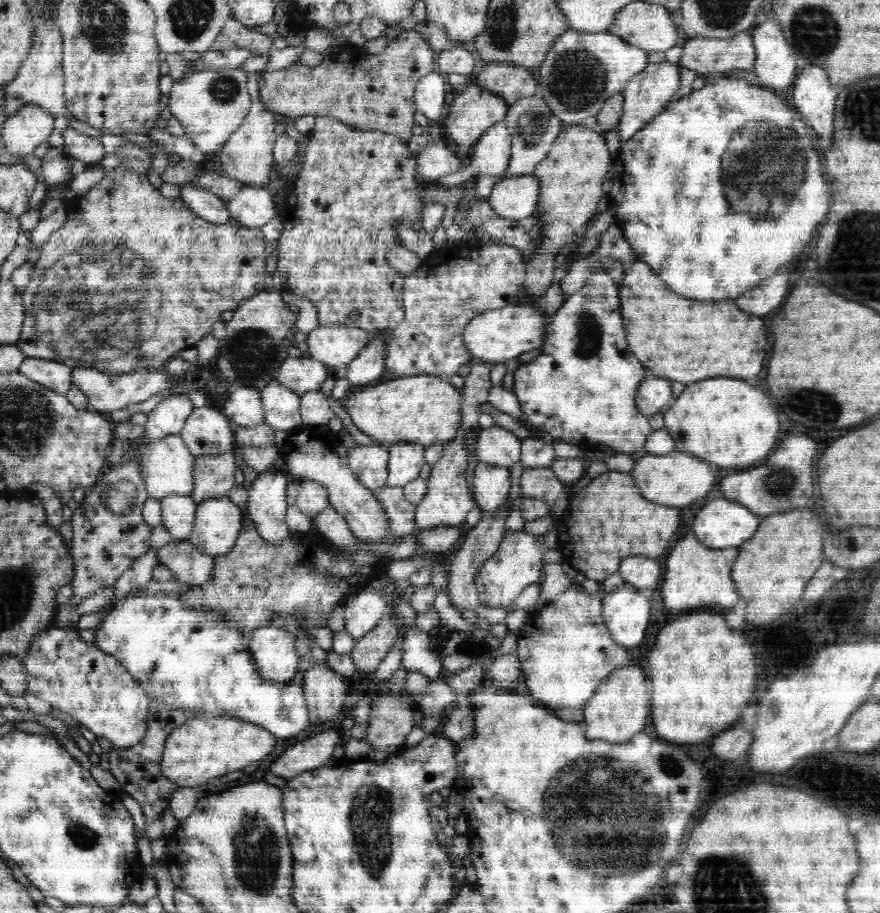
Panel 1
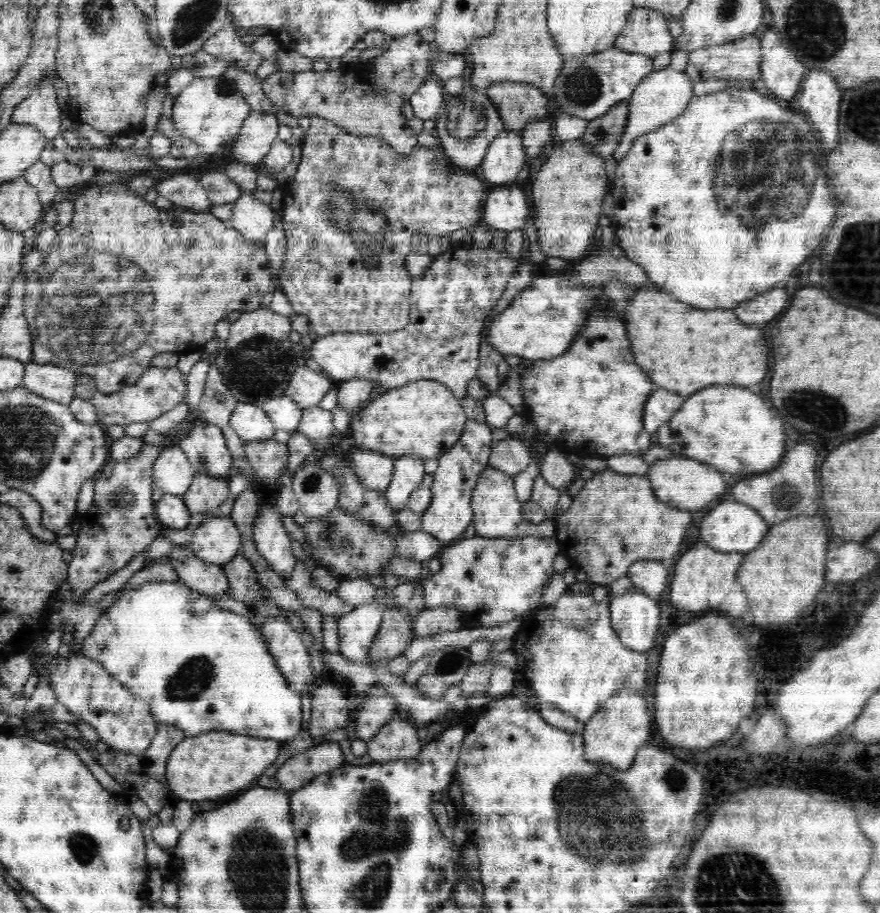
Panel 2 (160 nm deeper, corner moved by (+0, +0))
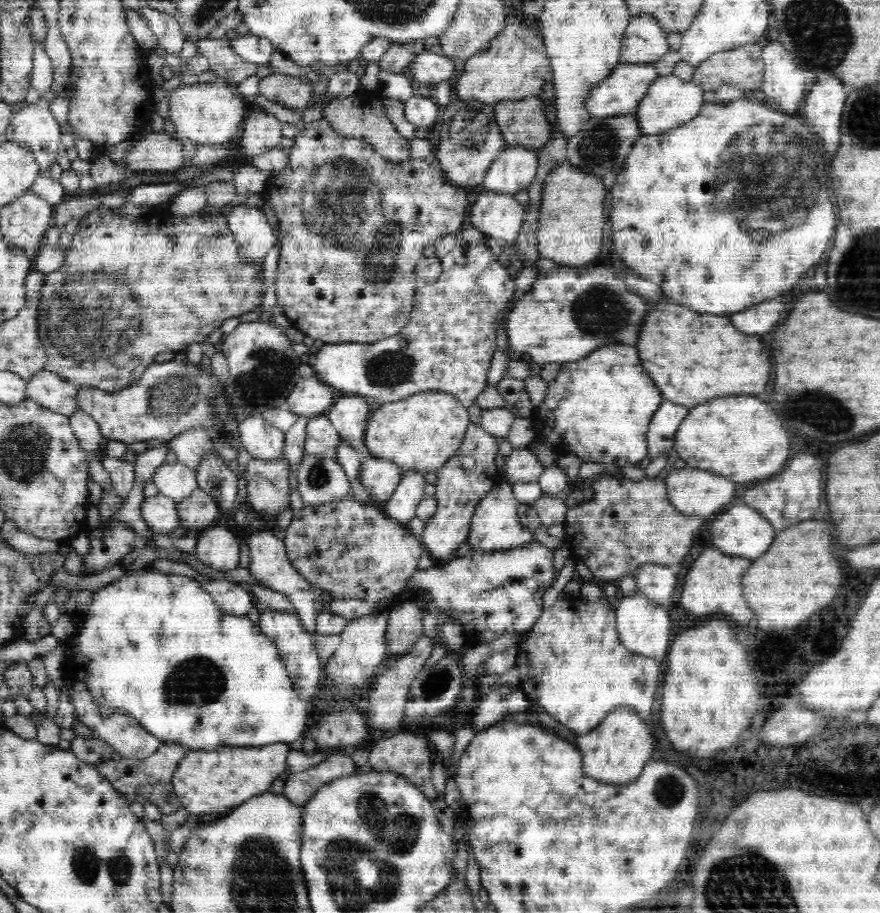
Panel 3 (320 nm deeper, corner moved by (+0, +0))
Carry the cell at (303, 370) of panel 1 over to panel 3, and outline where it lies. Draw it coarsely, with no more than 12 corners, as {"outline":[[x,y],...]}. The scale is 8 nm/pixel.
{"outline":[[313,375],[296,383],[287,408],[299,417],[324,415],[332,387]]}

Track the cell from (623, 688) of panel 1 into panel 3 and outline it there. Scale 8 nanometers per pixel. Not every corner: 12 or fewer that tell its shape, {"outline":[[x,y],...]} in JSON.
{"outline":[[628,706],[577,736],[586,776],[632,784],[654,752]]}

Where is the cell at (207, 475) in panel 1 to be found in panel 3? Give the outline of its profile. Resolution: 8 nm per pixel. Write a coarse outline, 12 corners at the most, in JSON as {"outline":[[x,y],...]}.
{"outline":[[201,488],[177,503],[180,528],[198,534],[219,508]]}

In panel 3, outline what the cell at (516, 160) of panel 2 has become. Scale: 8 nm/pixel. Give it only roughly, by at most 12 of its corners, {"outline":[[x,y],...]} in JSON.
{"outline":[[504,146],[483,186],[514,196],[537,174],[537,153]]}

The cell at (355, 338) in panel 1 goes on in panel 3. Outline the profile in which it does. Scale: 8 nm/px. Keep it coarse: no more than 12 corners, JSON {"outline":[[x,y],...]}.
{"outline":[[457,239],[409,322],[324,344],[315,376],[397,402],[466,409],[489,385],[496,316],[516,290],[488,244]]}

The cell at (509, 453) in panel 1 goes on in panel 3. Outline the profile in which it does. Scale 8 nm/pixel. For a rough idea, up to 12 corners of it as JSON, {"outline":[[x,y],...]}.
{"outline":[[528,448],[513,449],[505,474],[515,482],[539,482],[545,468]]}

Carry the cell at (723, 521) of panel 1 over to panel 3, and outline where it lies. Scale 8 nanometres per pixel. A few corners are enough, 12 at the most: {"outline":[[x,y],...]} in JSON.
{"outline":[[746,504],[712,524],[724,554],[760,558],[776,531]]}

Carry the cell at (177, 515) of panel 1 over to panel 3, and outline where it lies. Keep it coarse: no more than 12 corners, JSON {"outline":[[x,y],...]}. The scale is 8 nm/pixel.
{"outline":[[144,499],[140,514],[152,533],[180,527],[177,502]]}

